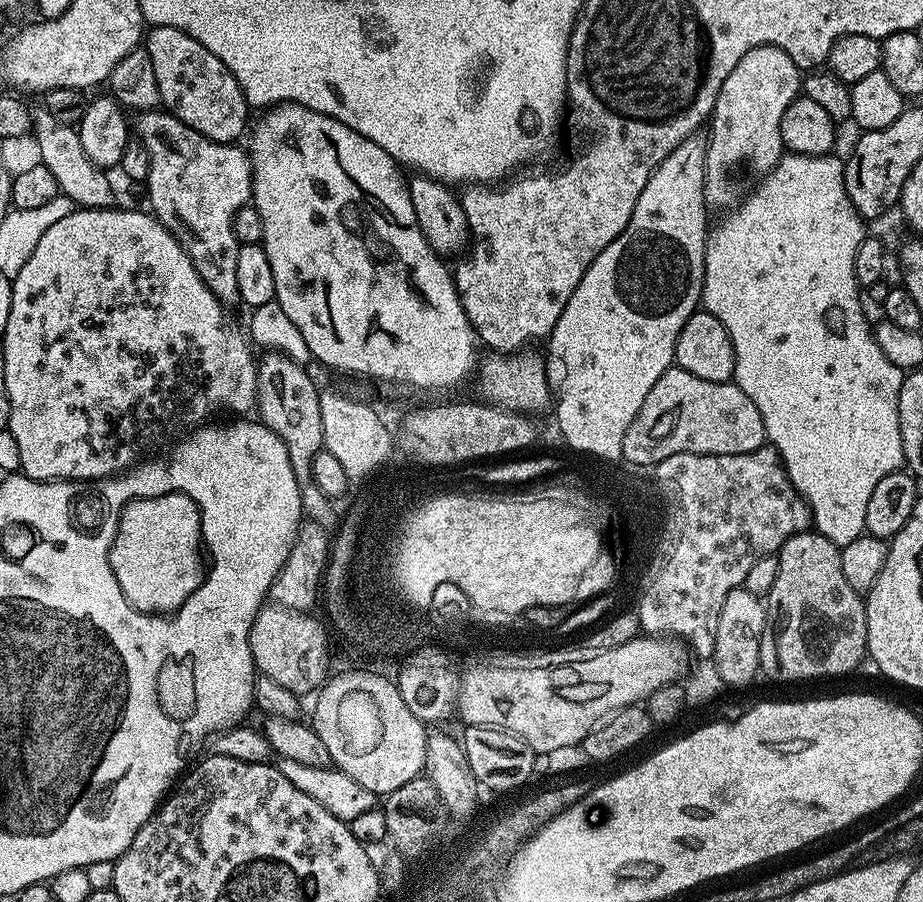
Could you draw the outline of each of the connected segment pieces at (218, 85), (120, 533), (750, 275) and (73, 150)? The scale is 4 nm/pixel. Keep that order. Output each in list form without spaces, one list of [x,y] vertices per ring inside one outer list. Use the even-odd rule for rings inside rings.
[[[158,26],[147,29],[146,47],[150,62],[154,62],[154,78],[158,78],[160,104],[174,118],[219,144],[239,141],[239,136],[245,135],[250,124],[248,99],[234,74],[230,74],[230,70],[222,66],[206,46],[202,46],[202,42],[194,42],[190,34],[174,30],[174,26]]]
[[[167,492],[161,496],[137,496],[128,501],[128,505],[121,510],[116,533],[108,545],[108,554],[124,554],[138,548],[136,544],[152,544],[152,552],[146,552],[148,564],[152,564],[152,572],[156,574],[156,584],[160,584],[162,600],[170,600],[170,606],[182,606],[198,590],[204,581],[206,564],[200,561],[202,552],[202,533],[200,530],[200,508],[186,494],[181,492]]]
[[[795,154],[781,155],[780,161],[772,167],[771,172],[759,181],[756,192],[752,192],[720,225],[715,225],[709,235],[704,250],[704,295],[702,297],[703,311],[714,314],[722,326],[730,334],[730,340],[736,354],[736,374],[734,383],[741,388],[758,406],[758,414],[762,414],[764,435],[770,441],[771,447],[780,453],[788,476],[792,479],[797,492],[808,502],[812,509],[815,531],[821,532],[830,542],[843,546],[854,542],[854,538],[865,535],[866,506],[870,503],[870,494],[874,494],[874,486],[886,478],[886,474],[899,472],[905,467],[904,447],[900,433],[900,391],[904,385],[905,369],[894,366],[882,354],[873,329],[868,328],[864,321],[864,304],[860,283],[854,274],[854,258],[858,246],[866,238],[866,221],[858,214],[854,202],[850,202],[850,194],[846,192],[844,181],[845,161],[839,160],[836,154],[827,156],[797,156]]]
[[[40,114],[34,120],[34,137],[40,147],[39,163],[48,167],[58,178],[61,193],[72,199],[73,205],[81,208],[115,208],[116,200],[107,180],[105,169],[97,168],[86,158],[86,150],[82,150],[82,138],[79,131],[71,124],[59,124],[47,114]]]

